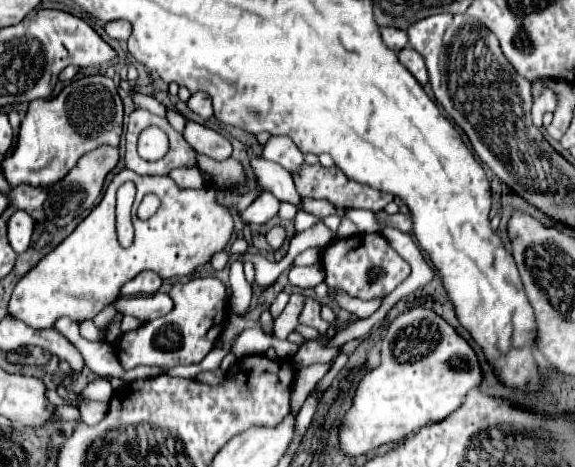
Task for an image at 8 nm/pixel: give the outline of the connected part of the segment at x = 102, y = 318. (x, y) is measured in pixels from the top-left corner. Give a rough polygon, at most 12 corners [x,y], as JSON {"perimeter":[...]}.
{"perimeter":[[108,305],[93,318],[96,327],[103,328],[111,322],[116,313]]}

